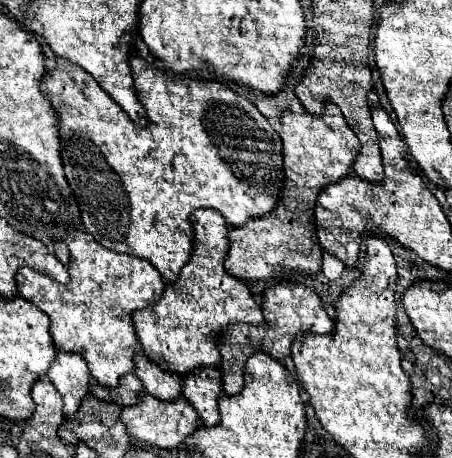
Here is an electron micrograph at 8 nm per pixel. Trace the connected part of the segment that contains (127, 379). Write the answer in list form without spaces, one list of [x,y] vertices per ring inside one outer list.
[[[125,374],[117,388],[105,388],[101,384],[91,384],[91,394],[109,402],[115,402],[119,406],[135,406],[139,404],[139,394],[143,392],[143,384],[137,380],[135,374]]]

